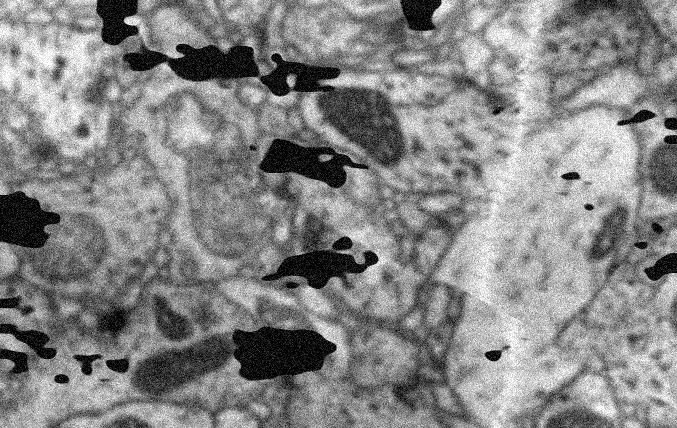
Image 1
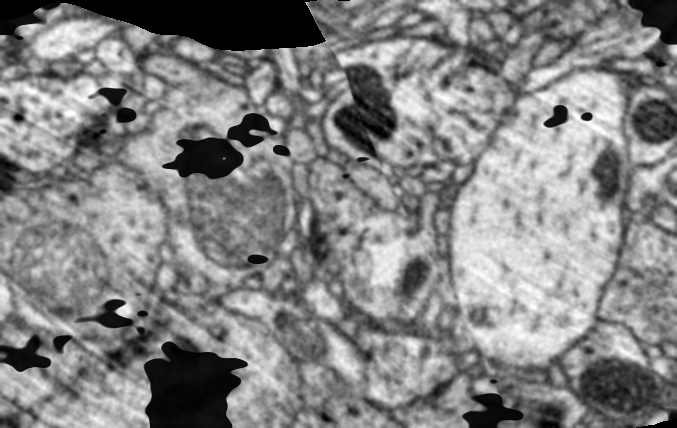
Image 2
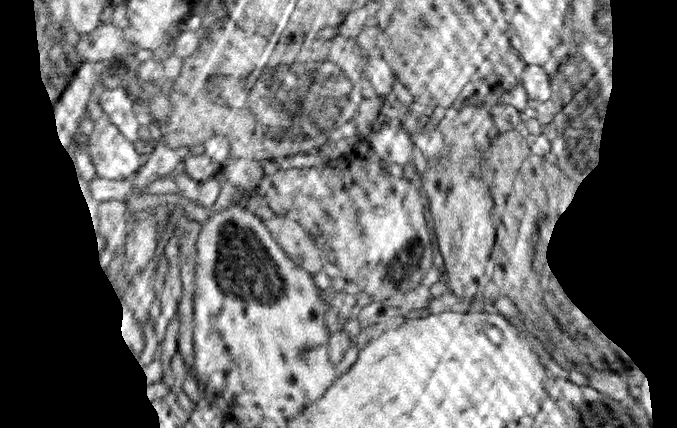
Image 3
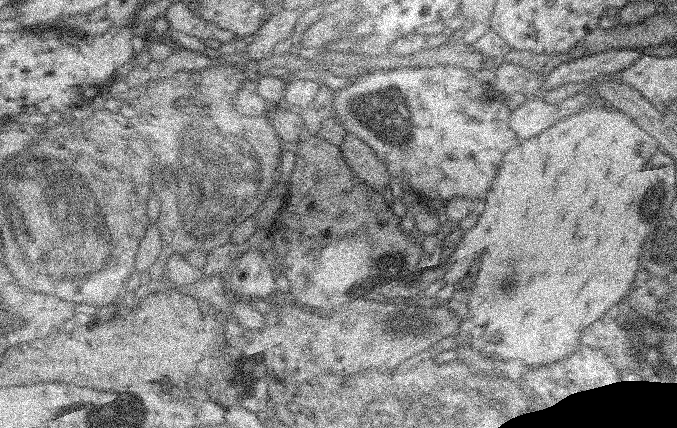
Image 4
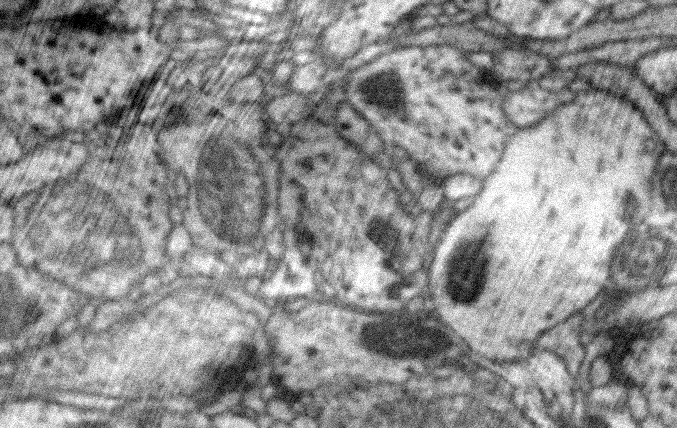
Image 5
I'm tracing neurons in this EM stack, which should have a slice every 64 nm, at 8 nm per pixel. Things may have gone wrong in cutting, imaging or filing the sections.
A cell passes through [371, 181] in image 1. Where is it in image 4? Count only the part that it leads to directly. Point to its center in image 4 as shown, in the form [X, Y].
[366, 163]

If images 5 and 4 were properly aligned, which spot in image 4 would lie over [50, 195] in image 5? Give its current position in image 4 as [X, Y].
[21, 175]

